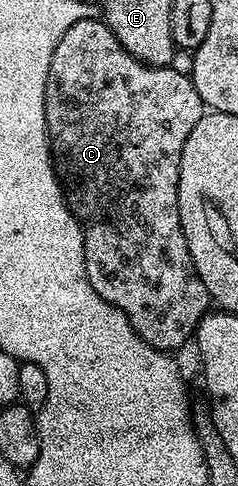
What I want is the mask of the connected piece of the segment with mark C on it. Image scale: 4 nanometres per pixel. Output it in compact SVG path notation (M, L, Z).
M87 17L70 27L62 39L58 39L58 47L54 47L54 55L50 59L50 71L46 79L46 123L48 124L48 139L56 176L64 191L64 200L68 202L68 210L75 215L84 231L84 258L86 259L86 275L90 279L90 287L106 299L114 307L118 307L130 319L130 327L143 341L150 343L155 349L173 351L193 340L196 328L205 313L210 309L210 298L206 291L206 283L198 279L198 271L194 271L194 263L190 259L190 247L186 247L186 235L182 231L182 219L178 211L178 179L182 163L182 147L186 147L186 139L190 139L190 131L194 131L194 123L202 119L206 112L204 100L198 95L191 76L179 74L169 67L145 65L143 61L130 55L118 43L114 31L103 19Z

